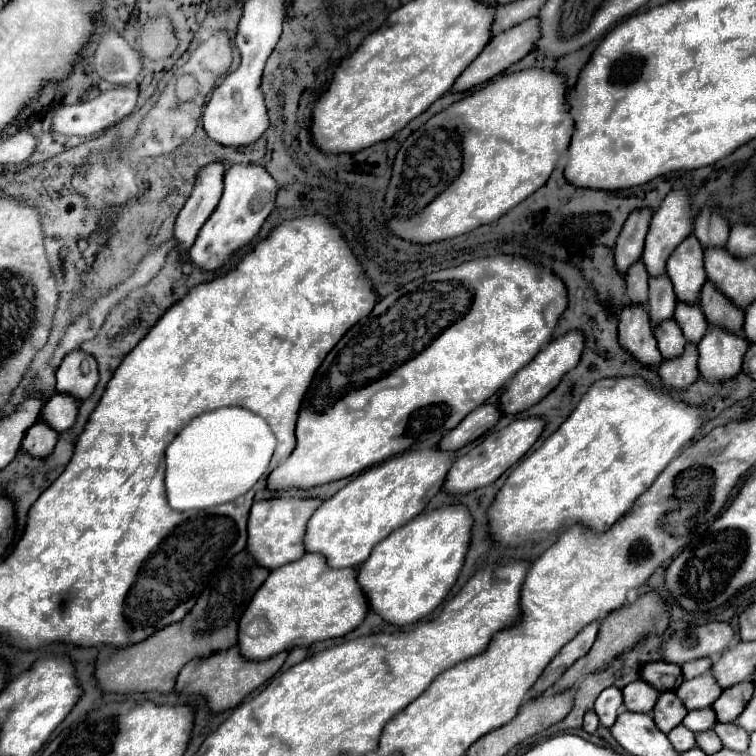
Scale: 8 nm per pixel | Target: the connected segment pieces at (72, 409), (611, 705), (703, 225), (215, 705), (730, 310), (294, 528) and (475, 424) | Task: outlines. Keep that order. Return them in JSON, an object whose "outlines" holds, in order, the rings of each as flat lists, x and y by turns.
{"outlines":[[[55,393,43,405,43,409,39,413,39,421,43,421,45,425,49,425,57,433,65,433,75,423,77,409,79,409,79,401,75,401,73,397]],[[607,687,605,691,601,691,601,695,595,701,595,713,599,715,599,723,603,727,611,727,617,719,621,705,623,705,623,697,617,687]],[[705,205,701,215,695,221,695,237,699,239,703,249,711,247,725,247,729,237,729,225,717,213,711,213,711,207]],[[231,647,223,653,215,653,207,659,195,659,191,663,187,663,175,683,175,693,179,695,201,695,207,701,207,707,211,713,221,713,227,709,237,707,249,693,253,693,257,687,261,687,267,679,271,679,283,665,287,657,287,651,265,659,265,661,247,661,239,655,237,647]],[[707,281,703,285,699,305,701,305,701,311,709,325,721,327,723,331,729,331,729,333,743,331,745,313,739,307,735,307,719,289,715,289,715,285,711,281]],[[273,497,253,503,249,515,247,553,259,563,259,567,269,571,301,559,305,555,303,549,305,525,319,505,321,501,317,499,285,499,285,497]],[[489,403,481,405,479,409,469,413,455,429,445,433,437,447,441,451,457,451,467,443,475,441,477,437,481,437,483,433,487,433,499,419,501,419,501,411,497,405,489,405]]]}

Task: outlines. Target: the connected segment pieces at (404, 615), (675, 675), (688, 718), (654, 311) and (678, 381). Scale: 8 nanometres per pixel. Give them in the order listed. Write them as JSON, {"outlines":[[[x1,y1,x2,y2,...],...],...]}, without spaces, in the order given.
{"outlines":[[[463,505,457,507,441,507,429,513,421,513,413,521,409,521,403,529,397,529,391,533,391,537,383,539,369,555,369,559,361,565,357,583,367,597,369,609,375,611,383,621,395,627,407,627,417,623,419,619,427,617,449,593,453,583,457,581,457,575,463,567,465,553,469,549,469,539,471,539,471,515]],[[651,661,639,667,641,679,647,681,649,685,653,685,657,691,675,691,681,681,683,675,679,673,679,665,671,665,665,661]],[[711,707,707,709,695,709,695,711,689,711,683,719,683,725,687,729,691,729,693,733,701,733,701,731,707,731,715,725,715,713]],[[667,275,663,277,651,277,649,279,649,301,647,301,647,315,651,319,651,325,659,325,661,321,667,321,673,317,677,305,677,297,673,291,673,285]],[[691,343,685,345,685,351,681,357,663,361,659,367,659,379,665,385,671,385,675,389,687,389,697,381,697,377,699,377,697,345,691,345]]]}

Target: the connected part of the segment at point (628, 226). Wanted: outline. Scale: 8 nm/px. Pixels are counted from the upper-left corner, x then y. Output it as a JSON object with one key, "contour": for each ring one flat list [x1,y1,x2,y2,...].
{"contour":[[637,209,629,215,615,247,615,267,625,277,629,267,641,259,645,235,651,221,651,209]]}

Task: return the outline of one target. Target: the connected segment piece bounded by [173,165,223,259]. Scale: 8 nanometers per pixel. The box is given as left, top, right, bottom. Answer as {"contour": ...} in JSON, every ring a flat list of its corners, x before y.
{"contour":[[207,165,207,169,199,171,199,181,185,207,181,209,175,221,175,241,177,253,181,259,187,257,193,247,199,229,209,219,213,209,217,207,223,193,223,165]]}

